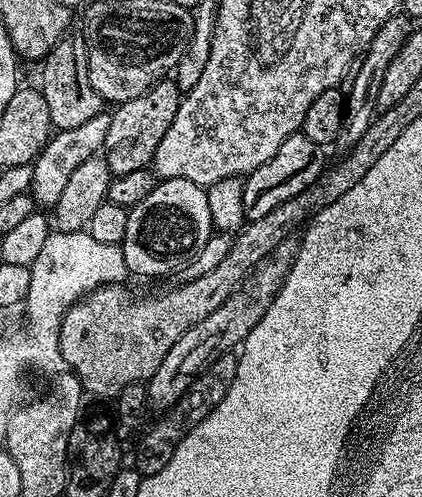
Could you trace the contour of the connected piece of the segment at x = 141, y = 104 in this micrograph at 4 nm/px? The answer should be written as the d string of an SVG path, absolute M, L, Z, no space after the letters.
M165 78L146 90L146 94L138 94L138 98L130 98L130 102L115 105L111 113L110 134L106 134L103 146L113 177L151 165L158 142L162 142L166 130L170 130L170 122L174 122L174 114L178 114L181 99L182 93L175 79Z

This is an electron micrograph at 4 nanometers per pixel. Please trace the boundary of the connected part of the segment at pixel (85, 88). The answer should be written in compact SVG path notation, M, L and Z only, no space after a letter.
M65 34L50 50L50 54L44 57L44 81L38 84L41 94L46 98L46 106L50 109L50 122L56 130L74 130L74 126L90 122L90 118L99 114L106 104L98 90L90 86L88 51L83 35L72 35Z

